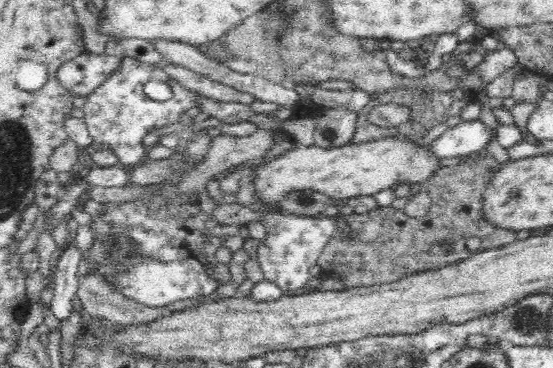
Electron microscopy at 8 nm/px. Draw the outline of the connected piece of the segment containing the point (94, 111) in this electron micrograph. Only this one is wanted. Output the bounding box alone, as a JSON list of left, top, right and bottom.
[82,55,201,168]

